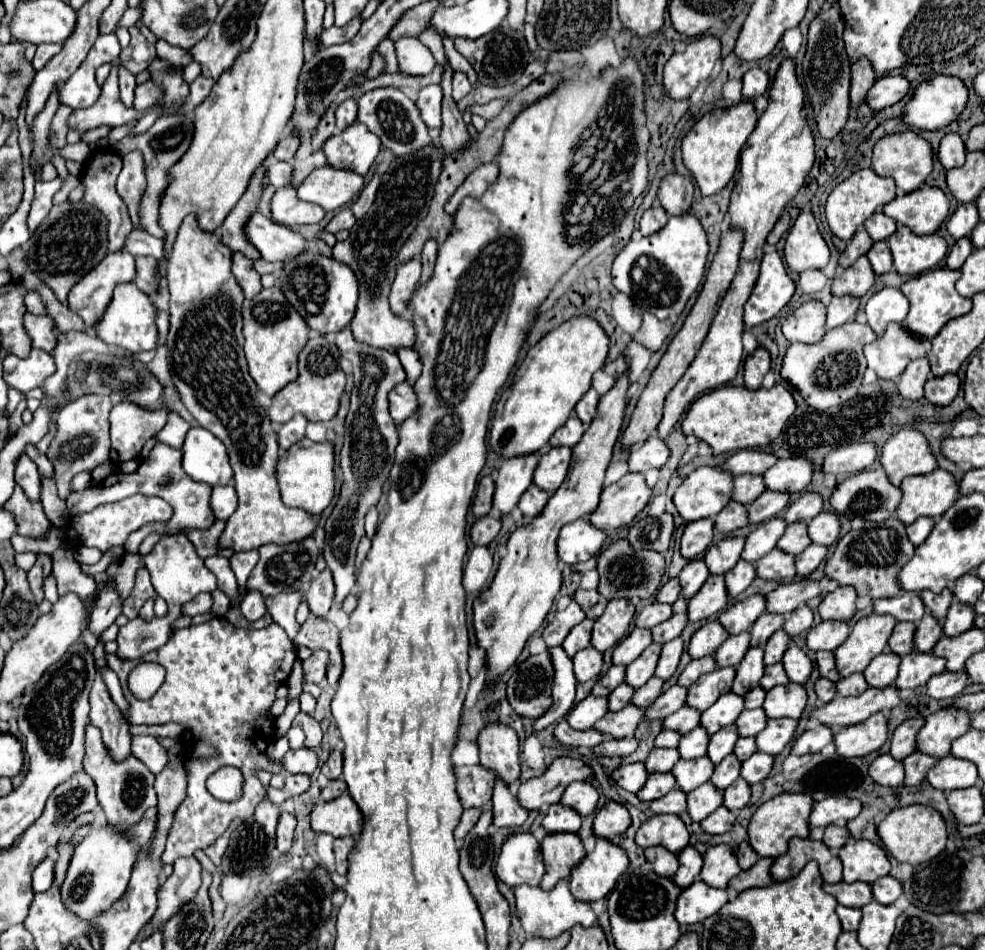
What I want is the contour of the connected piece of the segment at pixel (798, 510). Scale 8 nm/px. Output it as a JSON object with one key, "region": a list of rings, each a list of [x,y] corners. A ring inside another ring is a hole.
{"region":[[[804,492],[798,496],[796,502],[792,502],[782,518],[790,524],[790,522],[810,522],[816,514],[822,512],[822,506],[824,506],[824,500],[820,494],[816,492]]]}

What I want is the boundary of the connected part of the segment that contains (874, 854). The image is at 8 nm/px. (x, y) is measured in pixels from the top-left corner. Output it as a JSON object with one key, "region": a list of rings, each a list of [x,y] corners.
{"region":[[[850,838],[840,848],[840,860],[844,864],[844,882],[876,882],[890,872],[890,862],[882,846],[870,840]]]}

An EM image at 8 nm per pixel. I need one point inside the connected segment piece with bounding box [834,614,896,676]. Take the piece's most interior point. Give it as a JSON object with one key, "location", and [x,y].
{"location":[870,634]}

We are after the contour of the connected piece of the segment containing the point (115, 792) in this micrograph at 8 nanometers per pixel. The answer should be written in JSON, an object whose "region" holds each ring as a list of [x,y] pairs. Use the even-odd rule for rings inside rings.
{"region":[[[86,726],[86,758],[84,758],[84,770],[92,776],[98,788],[98,802],[106,814],[106,820],[110,826],[116,826],[118,832],[128,832],[132,826],[140,822],[144,812],[150,806],[156,806],[156,792],[154,792],[154,776],[152,772],[142,764],[136,762],[136,758],[128,758],[122,764],[112,762],[108,756],[108,750],[102,744],[100,730],[96,726]]]}

